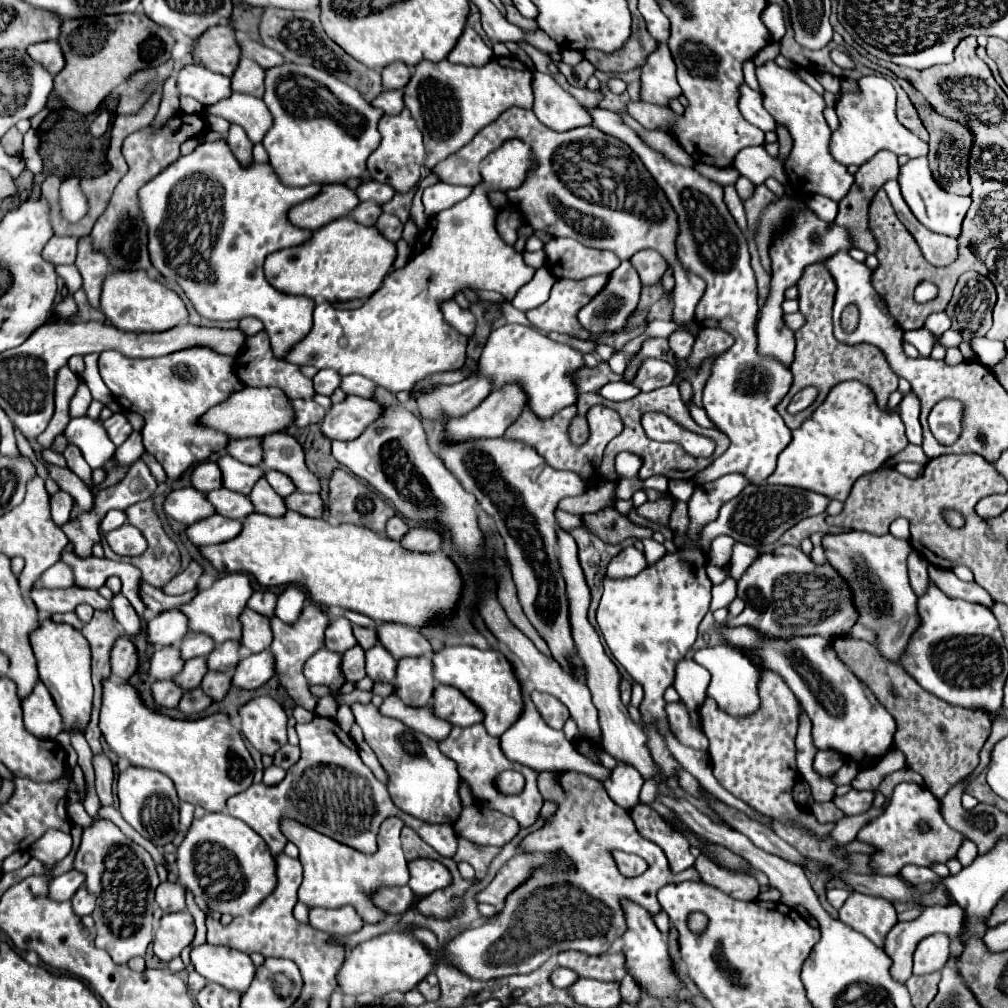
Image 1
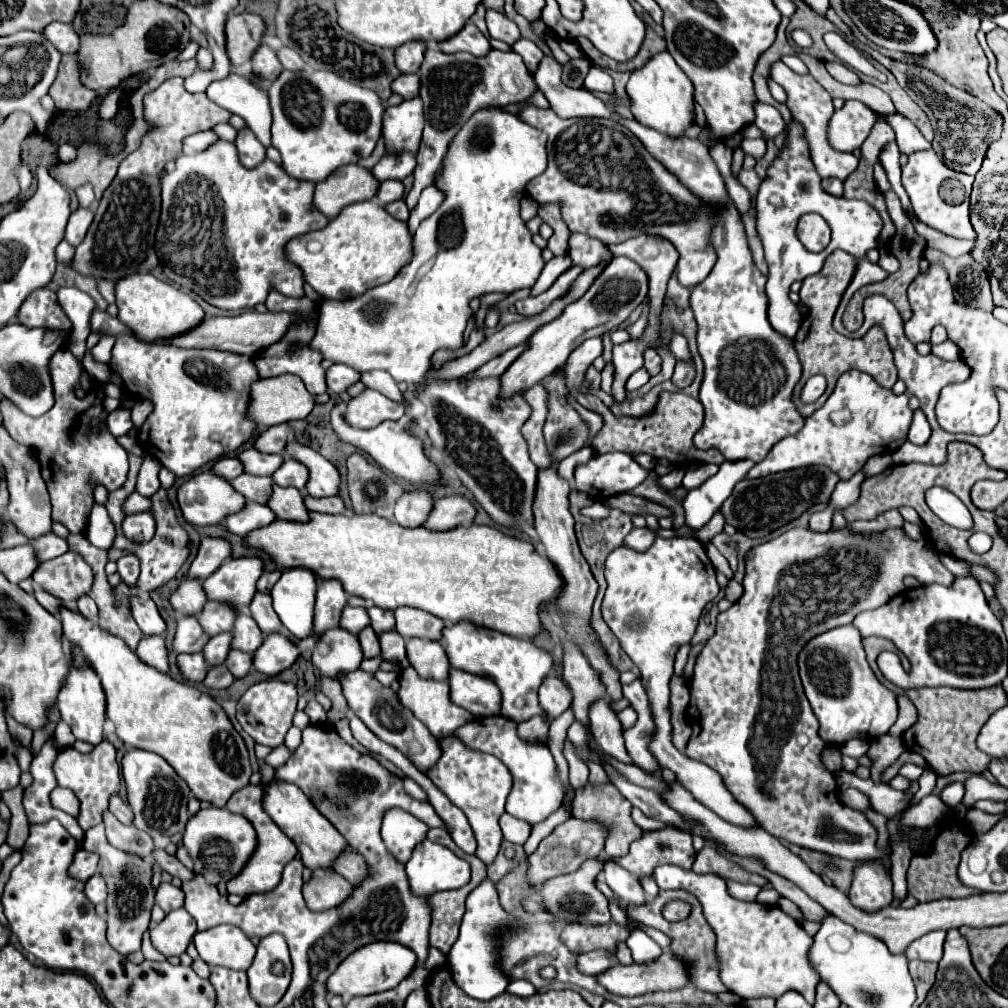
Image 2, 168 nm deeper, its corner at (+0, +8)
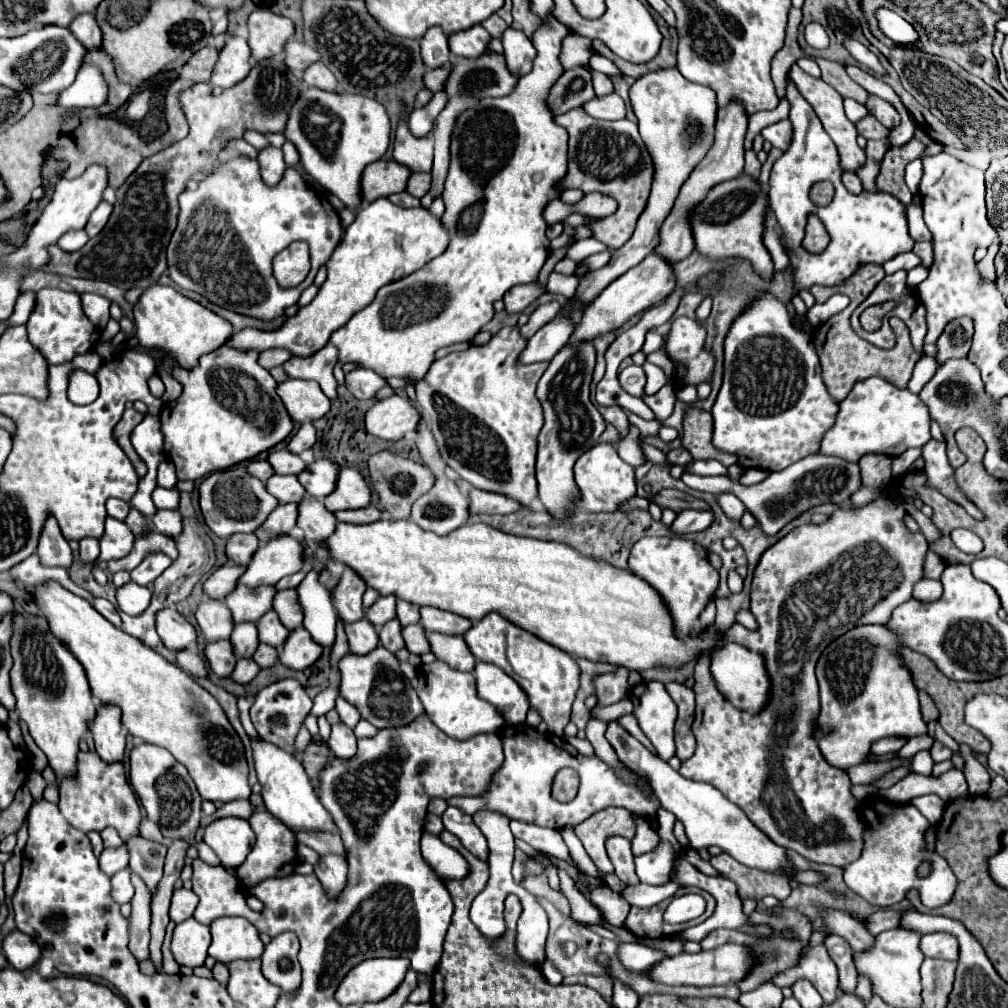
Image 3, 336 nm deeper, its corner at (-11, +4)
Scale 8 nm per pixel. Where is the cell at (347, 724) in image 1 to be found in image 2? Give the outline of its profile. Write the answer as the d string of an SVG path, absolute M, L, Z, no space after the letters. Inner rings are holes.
M331 628L319 636L313 650L313 666L323 676L337 678L339 672L357 670L363 660L363 650L359 648L359 638L345 628Z

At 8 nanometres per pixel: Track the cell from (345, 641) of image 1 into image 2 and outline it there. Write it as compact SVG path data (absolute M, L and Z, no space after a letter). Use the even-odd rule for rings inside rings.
M345 606L343 616L341 616L341 626L347 628L353 634L359 634L367 624L369 624L369 616L367 616L367 608L351 608Z

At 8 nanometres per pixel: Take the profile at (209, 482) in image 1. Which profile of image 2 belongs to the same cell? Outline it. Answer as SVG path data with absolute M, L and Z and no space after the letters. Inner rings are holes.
M227 456L227 458L221 458L215 468L213 468L215 474L227 478L227 480L233 480L235 476L241 476L243 474L243 462L237 458L237 456Z

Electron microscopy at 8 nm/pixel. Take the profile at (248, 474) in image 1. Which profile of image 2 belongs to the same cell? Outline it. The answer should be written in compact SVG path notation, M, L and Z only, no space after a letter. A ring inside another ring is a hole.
M245 448L239 452L239 460L245 464L245 472L255 476L271 476L285 458L281 454L263 454L255 448Z

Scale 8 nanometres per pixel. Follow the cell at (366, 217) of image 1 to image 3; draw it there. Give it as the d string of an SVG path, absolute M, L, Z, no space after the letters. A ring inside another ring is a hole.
M412 174L408 178L408 184L406 184L406 192L416 196L416 198L422 198L430 188L430 174Z

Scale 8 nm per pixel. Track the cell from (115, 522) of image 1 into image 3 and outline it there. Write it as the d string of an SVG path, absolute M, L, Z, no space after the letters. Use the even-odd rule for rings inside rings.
M156 488L156 490L152 492L152 500L154 500L154 506L156 506L158 510L162 510L162 508L166 508L166 510L178 508L178 496L180 496L180 492L178 492L176 488L172 488L172 490Z

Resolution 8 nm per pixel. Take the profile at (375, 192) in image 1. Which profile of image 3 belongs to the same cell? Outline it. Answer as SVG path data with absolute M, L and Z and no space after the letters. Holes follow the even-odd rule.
M400 122L394 140L394 160L398 164L406 166L410 172L430 172L432 150L434 150L434 136L414 138L406 122Z

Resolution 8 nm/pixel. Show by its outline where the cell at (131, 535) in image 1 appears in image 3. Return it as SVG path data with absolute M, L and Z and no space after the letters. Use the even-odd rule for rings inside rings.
M158 510L152 516L152 524L154 530L164 534L164 536L178 536L178 532L182 532L182 516L176 510Z

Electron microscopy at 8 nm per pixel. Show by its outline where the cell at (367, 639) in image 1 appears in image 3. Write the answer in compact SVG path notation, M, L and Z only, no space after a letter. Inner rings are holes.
M398 600L398 604L396 604L396 618L402 624L402 628L410 626L410 624L418 624L418 610L420 608L414 608L412 604L406 604L404 600Z

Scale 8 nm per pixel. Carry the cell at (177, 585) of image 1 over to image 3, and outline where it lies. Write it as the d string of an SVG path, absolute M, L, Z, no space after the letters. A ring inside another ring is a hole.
M232 534L230 538L226 538L226 556L238 566L246 566L256 548L258 538L254 534Z

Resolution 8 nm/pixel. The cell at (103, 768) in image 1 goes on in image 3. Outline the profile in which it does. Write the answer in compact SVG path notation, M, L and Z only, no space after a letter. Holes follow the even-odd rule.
M142 818L142 822L140 822L140 836L148 838L148 840L164 842L164 838L162 838L162 834L160 834L160 828L158 828L154 822L150 822L148 818Z

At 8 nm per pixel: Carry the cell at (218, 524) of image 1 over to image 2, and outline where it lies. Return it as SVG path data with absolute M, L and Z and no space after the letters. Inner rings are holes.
M247 502L247 506L241 512L233 514L233 516L227 516L225 526L233 534L247 536L251 530L263 528L263 526L271 524L273 520L277 520L277 516L275 516L275 512L269 506L255 504L255 502Z

